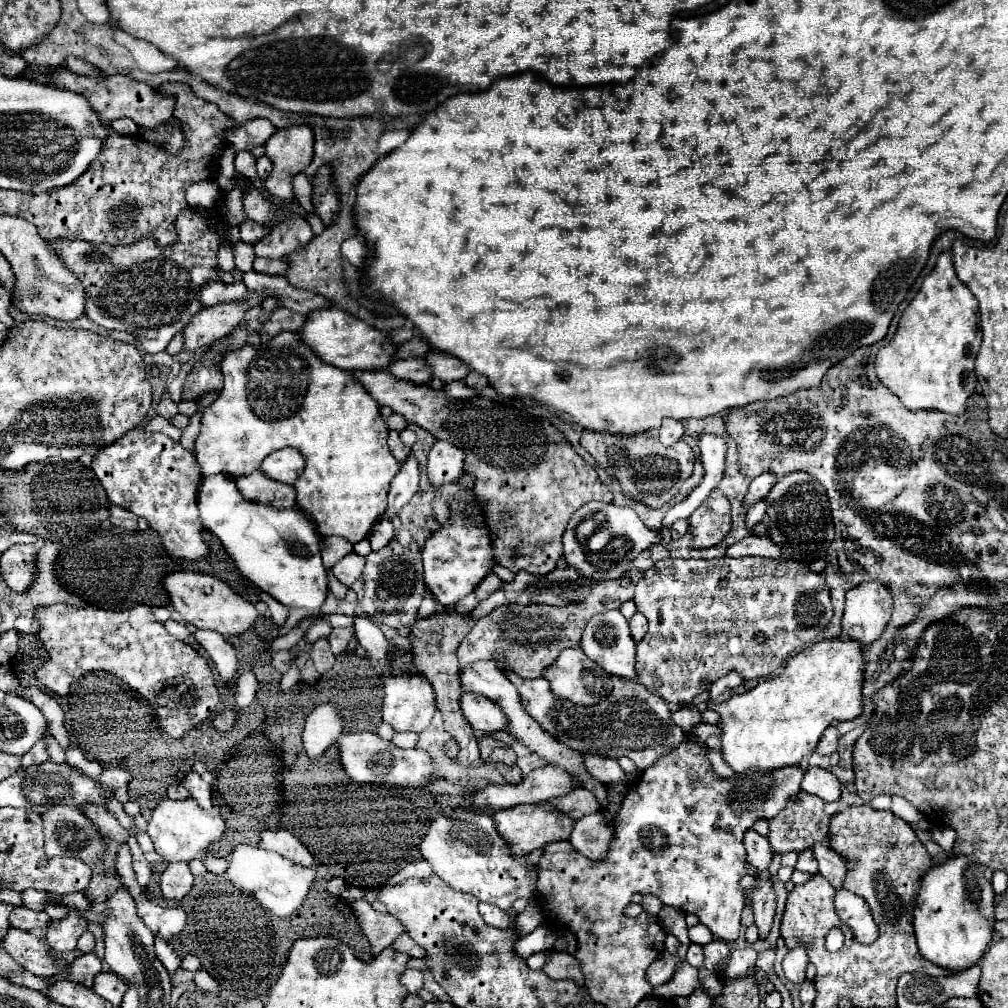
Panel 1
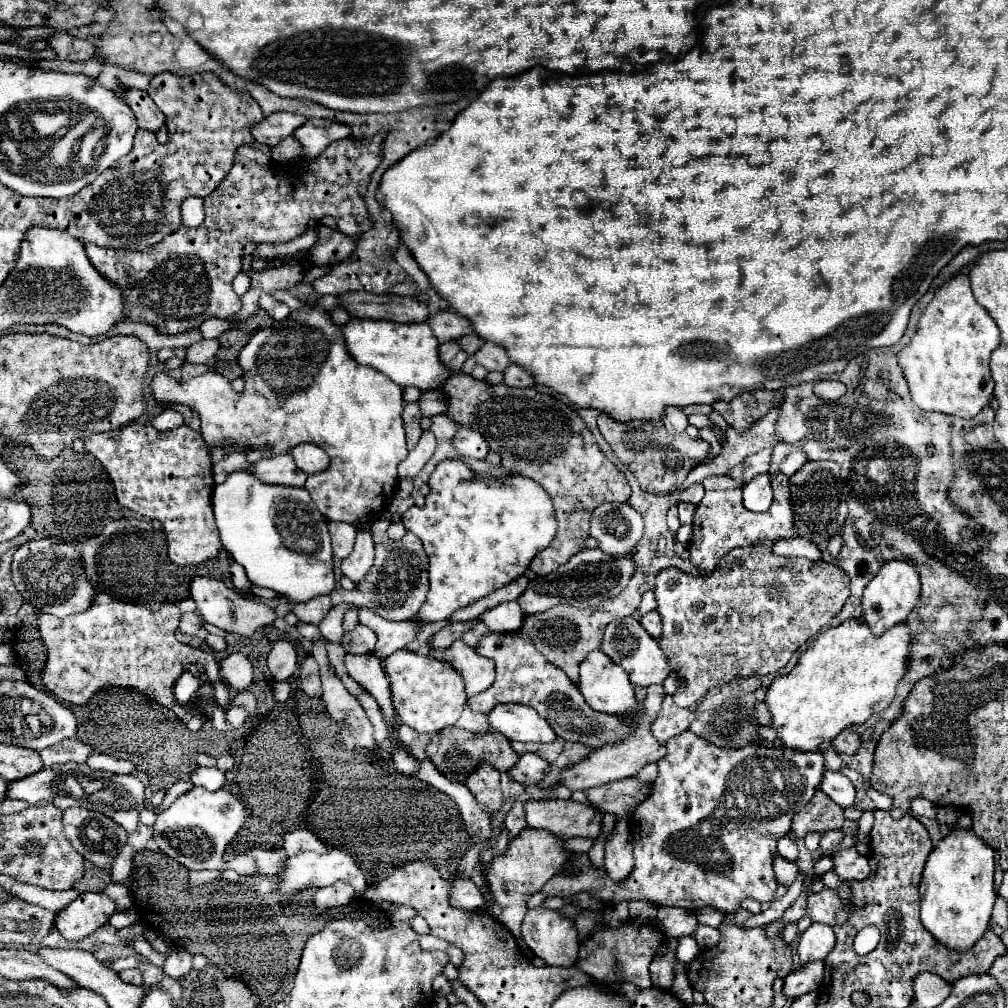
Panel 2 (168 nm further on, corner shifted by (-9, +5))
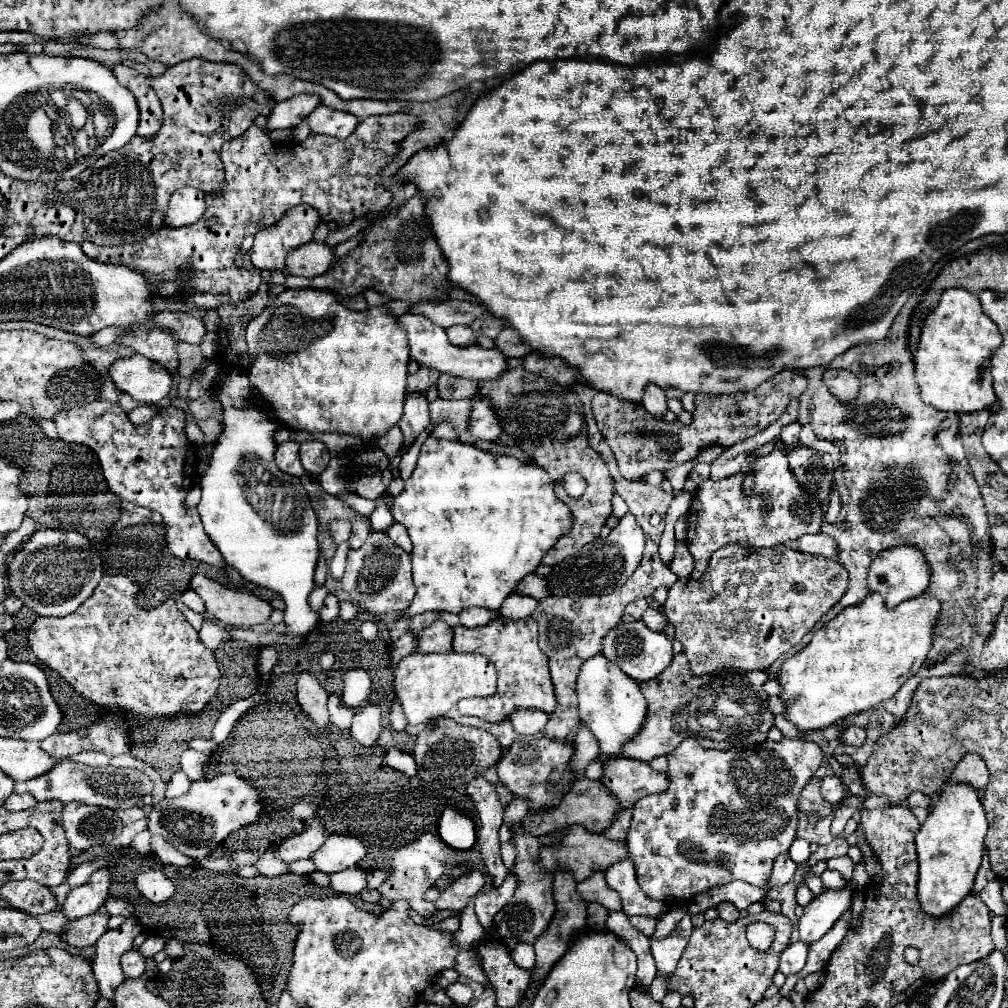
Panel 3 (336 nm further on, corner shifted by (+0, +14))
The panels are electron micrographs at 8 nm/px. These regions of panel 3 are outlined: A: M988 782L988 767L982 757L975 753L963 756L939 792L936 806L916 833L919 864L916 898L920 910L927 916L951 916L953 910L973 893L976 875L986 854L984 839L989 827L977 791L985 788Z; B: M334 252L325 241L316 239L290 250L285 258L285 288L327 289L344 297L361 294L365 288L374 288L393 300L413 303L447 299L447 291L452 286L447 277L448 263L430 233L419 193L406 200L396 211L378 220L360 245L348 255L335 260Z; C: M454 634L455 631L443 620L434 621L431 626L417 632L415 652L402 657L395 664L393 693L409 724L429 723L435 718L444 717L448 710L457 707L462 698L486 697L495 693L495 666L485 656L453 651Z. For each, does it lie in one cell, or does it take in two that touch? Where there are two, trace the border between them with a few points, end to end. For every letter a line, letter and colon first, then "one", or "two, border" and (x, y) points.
A: two, border (947, 783), (965, 783), (976, 791)
B: two, border (336, 260), (323, 273), (313, 277), (287, 275)
C: two, border (415, 651), (434, 652), (452, 651)

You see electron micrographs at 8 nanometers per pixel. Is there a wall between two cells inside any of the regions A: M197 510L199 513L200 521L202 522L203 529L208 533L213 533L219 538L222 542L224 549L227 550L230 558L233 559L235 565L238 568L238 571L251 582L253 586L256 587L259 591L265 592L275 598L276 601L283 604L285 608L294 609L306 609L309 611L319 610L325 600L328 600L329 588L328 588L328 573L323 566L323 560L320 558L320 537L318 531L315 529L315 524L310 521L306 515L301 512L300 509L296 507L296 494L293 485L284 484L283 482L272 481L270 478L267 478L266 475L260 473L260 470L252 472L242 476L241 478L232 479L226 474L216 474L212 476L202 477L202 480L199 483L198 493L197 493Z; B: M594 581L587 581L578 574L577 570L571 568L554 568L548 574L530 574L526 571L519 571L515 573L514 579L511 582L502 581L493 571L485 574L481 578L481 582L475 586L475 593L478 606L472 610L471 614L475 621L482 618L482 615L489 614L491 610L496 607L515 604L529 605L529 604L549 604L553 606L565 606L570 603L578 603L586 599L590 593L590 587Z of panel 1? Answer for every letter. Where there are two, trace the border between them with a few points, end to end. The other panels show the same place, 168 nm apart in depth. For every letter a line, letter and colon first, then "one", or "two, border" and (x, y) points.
A: two, border (235, 479), (239, 493), (253, 503), (278, 509), (295, 507)
B: two, border (502, 581), (494, 591), (479, 601)

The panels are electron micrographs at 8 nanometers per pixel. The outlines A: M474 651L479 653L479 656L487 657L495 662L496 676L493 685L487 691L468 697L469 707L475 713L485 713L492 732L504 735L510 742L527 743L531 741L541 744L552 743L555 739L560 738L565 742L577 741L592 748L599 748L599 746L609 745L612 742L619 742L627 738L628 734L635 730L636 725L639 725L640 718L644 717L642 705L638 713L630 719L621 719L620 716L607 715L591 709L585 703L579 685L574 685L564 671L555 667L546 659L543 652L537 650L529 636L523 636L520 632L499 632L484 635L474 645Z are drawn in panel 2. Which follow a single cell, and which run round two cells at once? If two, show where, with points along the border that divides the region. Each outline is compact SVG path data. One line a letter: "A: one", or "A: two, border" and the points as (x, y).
A: two, border (487, 716), (500, 703), (524, 704), (530, 706), (558, 737)

